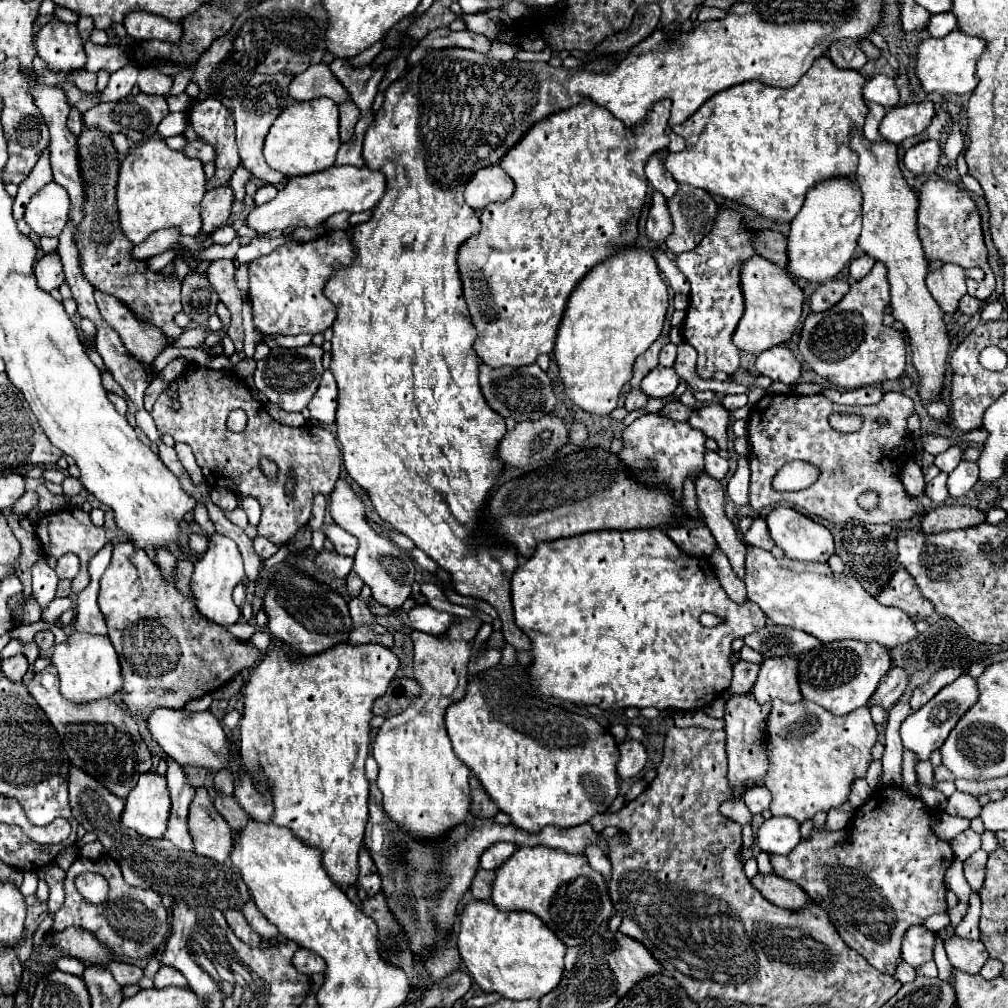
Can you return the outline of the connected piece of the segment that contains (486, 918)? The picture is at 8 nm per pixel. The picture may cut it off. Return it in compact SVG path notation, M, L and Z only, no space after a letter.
M468 899L458 911L458 951L484 993L500 993L506 999L540 999L552 991L564 971L566 945L532 913L504 913L492 901Z

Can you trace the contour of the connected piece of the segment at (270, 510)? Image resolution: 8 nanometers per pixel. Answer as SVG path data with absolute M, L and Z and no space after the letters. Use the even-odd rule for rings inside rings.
M188 365L184 373L176 377L180 409L170 409L170 397L160 393L152 409L154 423L158 431L170 433L174 441L188 443L196 455L196 461L204 473L210 487L224 487L232 493L252 495L262 505L262 517L258 523L258 535L268 537L272 543L282 545L294 533L304 527L310 519L312 499L318 493L332 493L332 487L340 475L340 449L336 437L320 425L304 427L284 427L274 421L262 407L256 403L232 371L206 371L204 367ZM232 409L244 409L248 415L246 431L232 433L226 429L226 417ZM260 457L270 457L280 473L276 481L266 479L260 469ZM294 479L294 491L286 493L286 481Z

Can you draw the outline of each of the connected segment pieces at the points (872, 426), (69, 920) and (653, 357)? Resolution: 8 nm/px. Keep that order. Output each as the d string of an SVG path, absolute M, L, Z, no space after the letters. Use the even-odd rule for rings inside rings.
M884 393L880 403L864 407L838 405L822 395L764 395L750 409L748 417L748 439L751 446L748 459L752 471L748 491L750 505L760 511L776 503L792 503L830 523L846 523L850 519L866 523L890 523L924 513L922 505L910 501L902 481L898 479L900 467L908 459L908 455L904 455L904 443L908 439L906 421L912 413L914 401L904 393ZM834 411L850 411L862 415L862 429L858 433L834 431L828 425L828 415ZM796 459L818 465L818 481L804 491L776 491L772 487L776 471L780 471L784 463ZM868 491L878 495L878 507L870 511L858 505L858 497Z
M78 857L72 867L66 871L66 879L64 879L64 893L66 893L66 901L64 905L56 911L54 915L54 931L62 931L70 925L82 927L92 931L100 943L108 945L108 949L114 951L114 955L118 957L130 957L130 959L150 959L154 957L154 953L160 951L166 935L168 935L168 911L162 905L162 899L158 893L154 893L152 889L140 889L140 887L130 887L124 883L120 867L108 857L100 857L98 861L88 861L84 857ZM82 871L96 871L100 875L106 877L106 881L110 883L110 895L102 905L90 905L82 899L82 895L76 891L74 887L74 877Z
M658 339L656 343L652 343L652 347L648 351L644 351L636 359L636 363L634 363L634 377L630 381L630 391L640 389L640 381L658 365L658 353L660 353L662 345L664 345L664 339Z

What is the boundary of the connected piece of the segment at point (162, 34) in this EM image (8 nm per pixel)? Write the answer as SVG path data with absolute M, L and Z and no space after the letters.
M132 11L124 19L126 33L134 37L136 41L148 41L148 39L158 39L158 41L174 41L182 39L184 27L180 23L172 23L160 15L152 15L146 11Z

